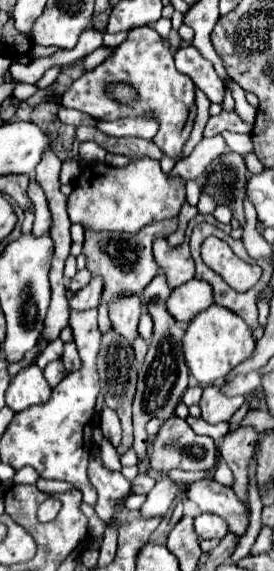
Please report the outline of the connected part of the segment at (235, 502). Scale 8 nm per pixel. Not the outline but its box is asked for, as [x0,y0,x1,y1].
[186,480,250,538]

